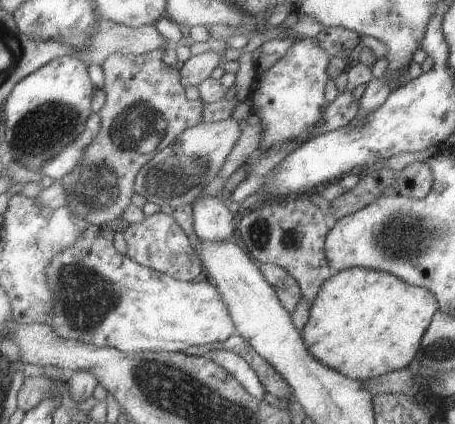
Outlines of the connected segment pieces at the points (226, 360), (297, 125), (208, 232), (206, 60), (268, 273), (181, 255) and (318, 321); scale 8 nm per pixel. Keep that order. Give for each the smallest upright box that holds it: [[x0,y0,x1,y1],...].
[[207,349,264,399],[248,37,329,154],[192,196,234,241],[177,52,223,88],[257,263,300,312],[122,211,204,281],[300,267,437,382]]

